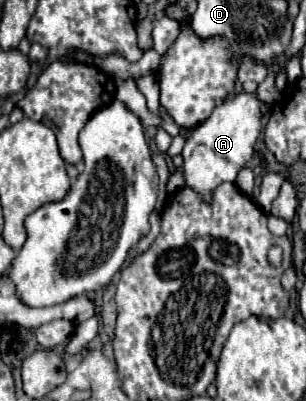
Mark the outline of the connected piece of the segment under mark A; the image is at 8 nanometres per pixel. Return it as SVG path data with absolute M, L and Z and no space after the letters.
M239 92L239 94L233 94L233 96L225 98L223 104L213 108L213 114L205 122L201 122L195 130L191 130L191 136L185 142L185 150L181 152L181 156L185 160L183 162L185 184L189 188L193 188L201 198L209 200L213 190L219 184L235 180L237 172L251 160L259 134L261 134L261 100L257 98L257 92Z

